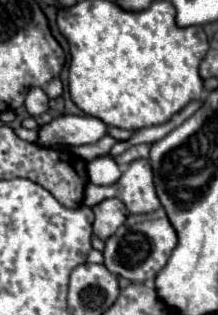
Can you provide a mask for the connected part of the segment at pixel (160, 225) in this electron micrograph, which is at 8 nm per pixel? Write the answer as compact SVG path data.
M163 208L151 214L139 214L139 216L129 214L125 224L111 238L105 240L103 264L115 276L121 276L129 282L145 282L165 266L175 244L177 244L177 234L173 226L169 226L169 220Z

